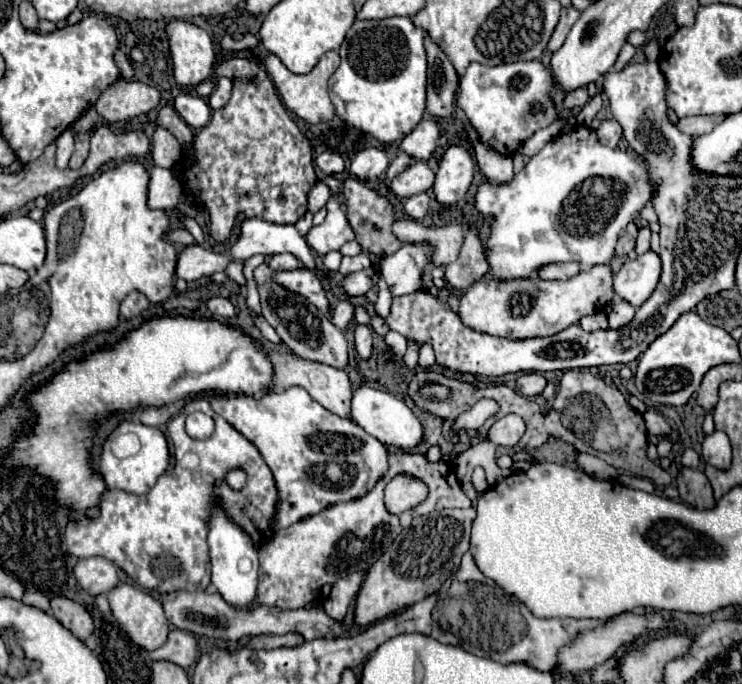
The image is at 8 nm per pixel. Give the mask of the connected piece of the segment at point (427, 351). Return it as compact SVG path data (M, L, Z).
M423 346L423 348L419 350L419 368L421 368L421 370L431 370L433 364L435 364L435 354L431 352L431 348Z

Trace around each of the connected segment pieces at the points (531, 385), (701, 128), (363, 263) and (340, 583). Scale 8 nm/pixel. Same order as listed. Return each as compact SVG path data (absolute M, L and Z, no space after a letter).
M525 372L517 378L517 388L523 396L537 396L547 386L547 380L541 372Z
M689 116L689 118L681 118L677 126L687 136L703 136L709 134L723 120L725 116Z
M361 252L361 254L357 254L357 256L343 256L339 272L341 272L341 274L353 274L353 272L365 270L365 268L369 268L369 266L373 266L371 256L369 256L367 252Z
M357 570L357 572L349 574L349 576L345 576L343 580L337 580L337 582L335 582L329 598L327 598L325 604L323 604L325 612L327 612L333 620L345 622L349 604L351 604L351 600L355 598L355 594L357 594L363 578L365 578L365 572L367 572L367 570Z

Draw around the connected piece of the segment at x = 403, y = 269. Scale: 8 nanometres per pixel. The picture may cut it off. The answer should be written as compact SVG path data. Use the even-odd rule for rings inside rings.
M415 244L401 246L395 254L387 256L379 266L391 296L413 294L421 288L421 276L427 268L427 248L415 248Z

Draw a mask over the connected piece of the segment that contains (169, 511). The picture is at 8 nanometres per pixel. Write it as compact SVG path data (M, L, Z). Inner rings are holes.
M199 400L195 404L187 404L173 420L169 420L167 428L173 448L175 448L175 468L171 476L161 476L149 494L133 496L125 490L105 490L99 500L99 516L87 518L81 516L77 520L69 520L65 528L67 550L77 558L103 556L111 560L117 568L121 568L133 582L143 586L145 590L163 594L179 588L203 588L203 584L211 582L211 564L209 564L209 548L207 548L207 506L215 496L221 498L221 506L229 512L229 516L253 538L255 544L267 542L273 534L271 516L275 514L277 488L261 458L259 450L237 432L227 420L215 414L209 402ZM193 412L205 412L215 422L215 432L207 440L193 440L185 432L185 418ZM189 454L197 456L197 466L189 466ZM223 458L237 462L239 468L247 474L247 484L241 490L227 488L223 482ZM157 558L173 558L181 574L173 574L169 578L161 578L153 572L153 562Z

